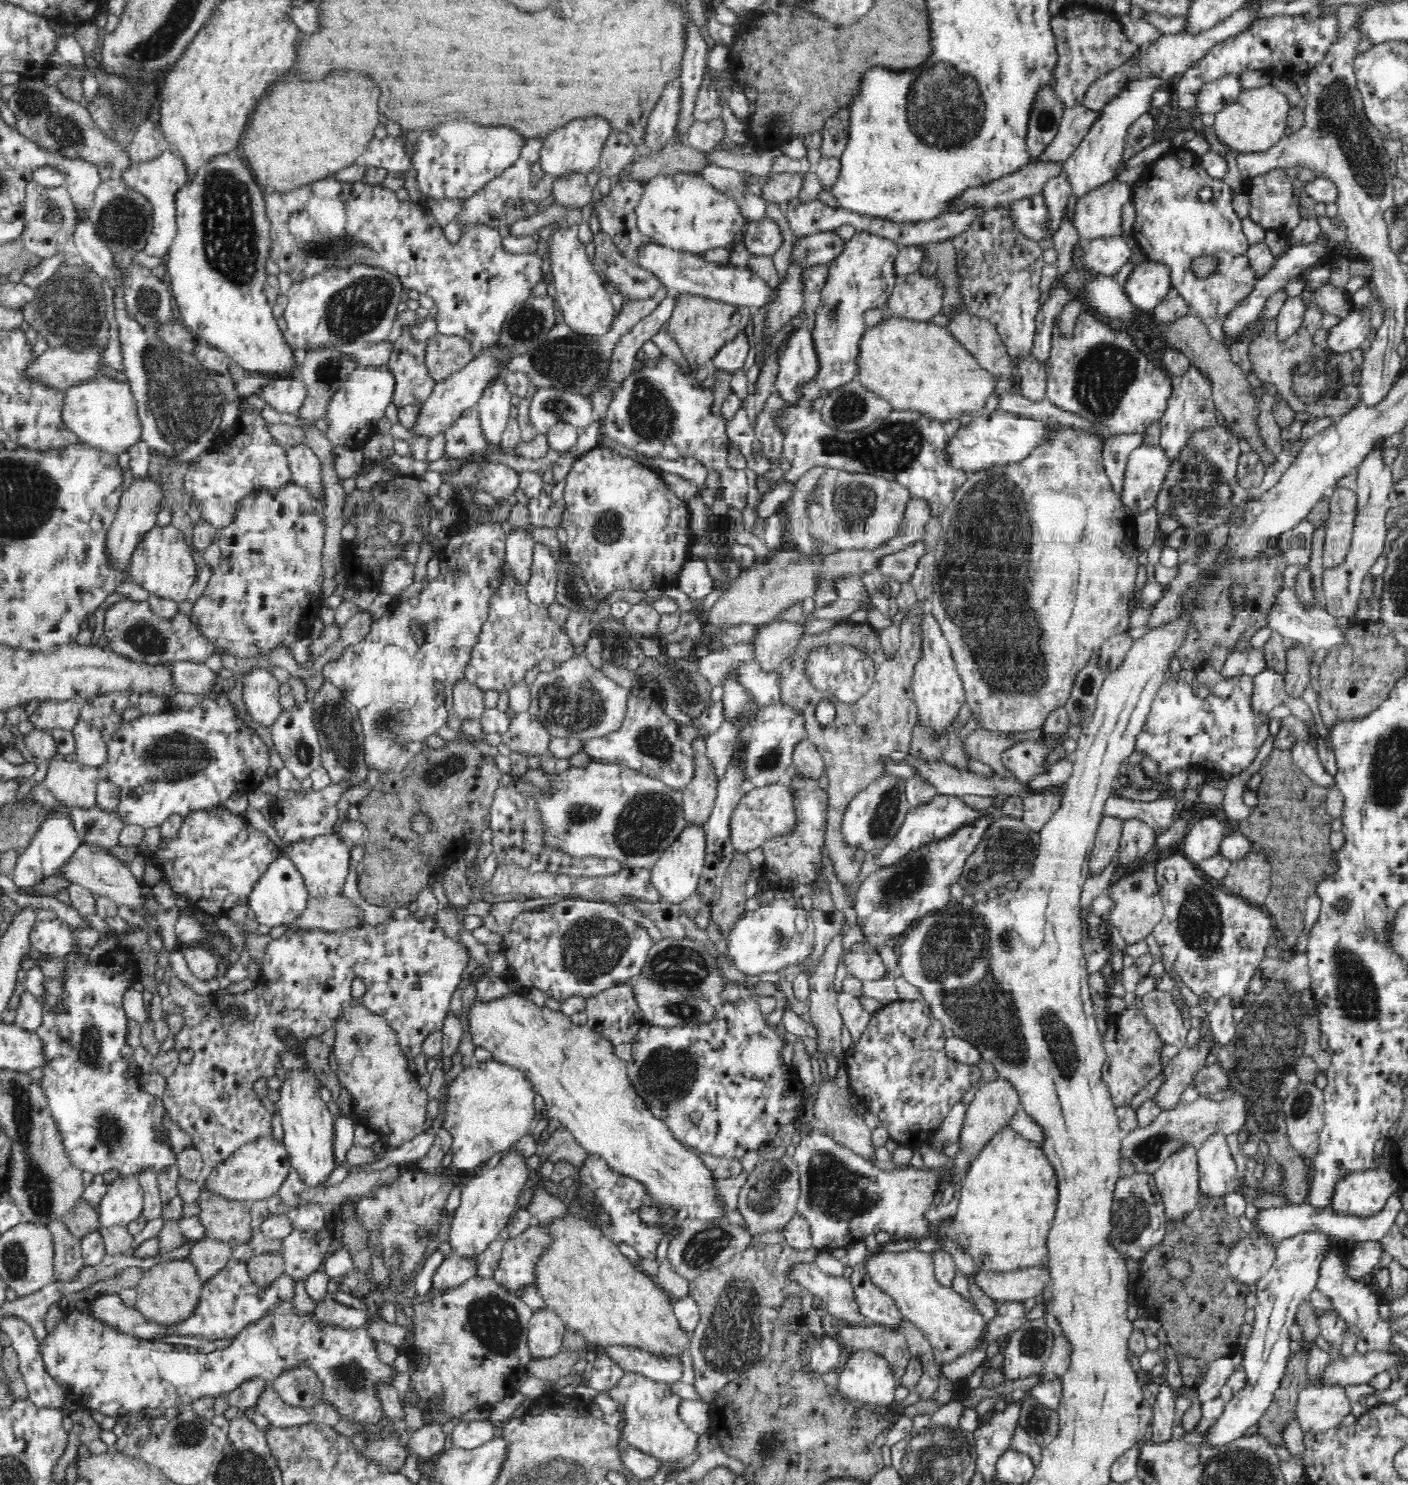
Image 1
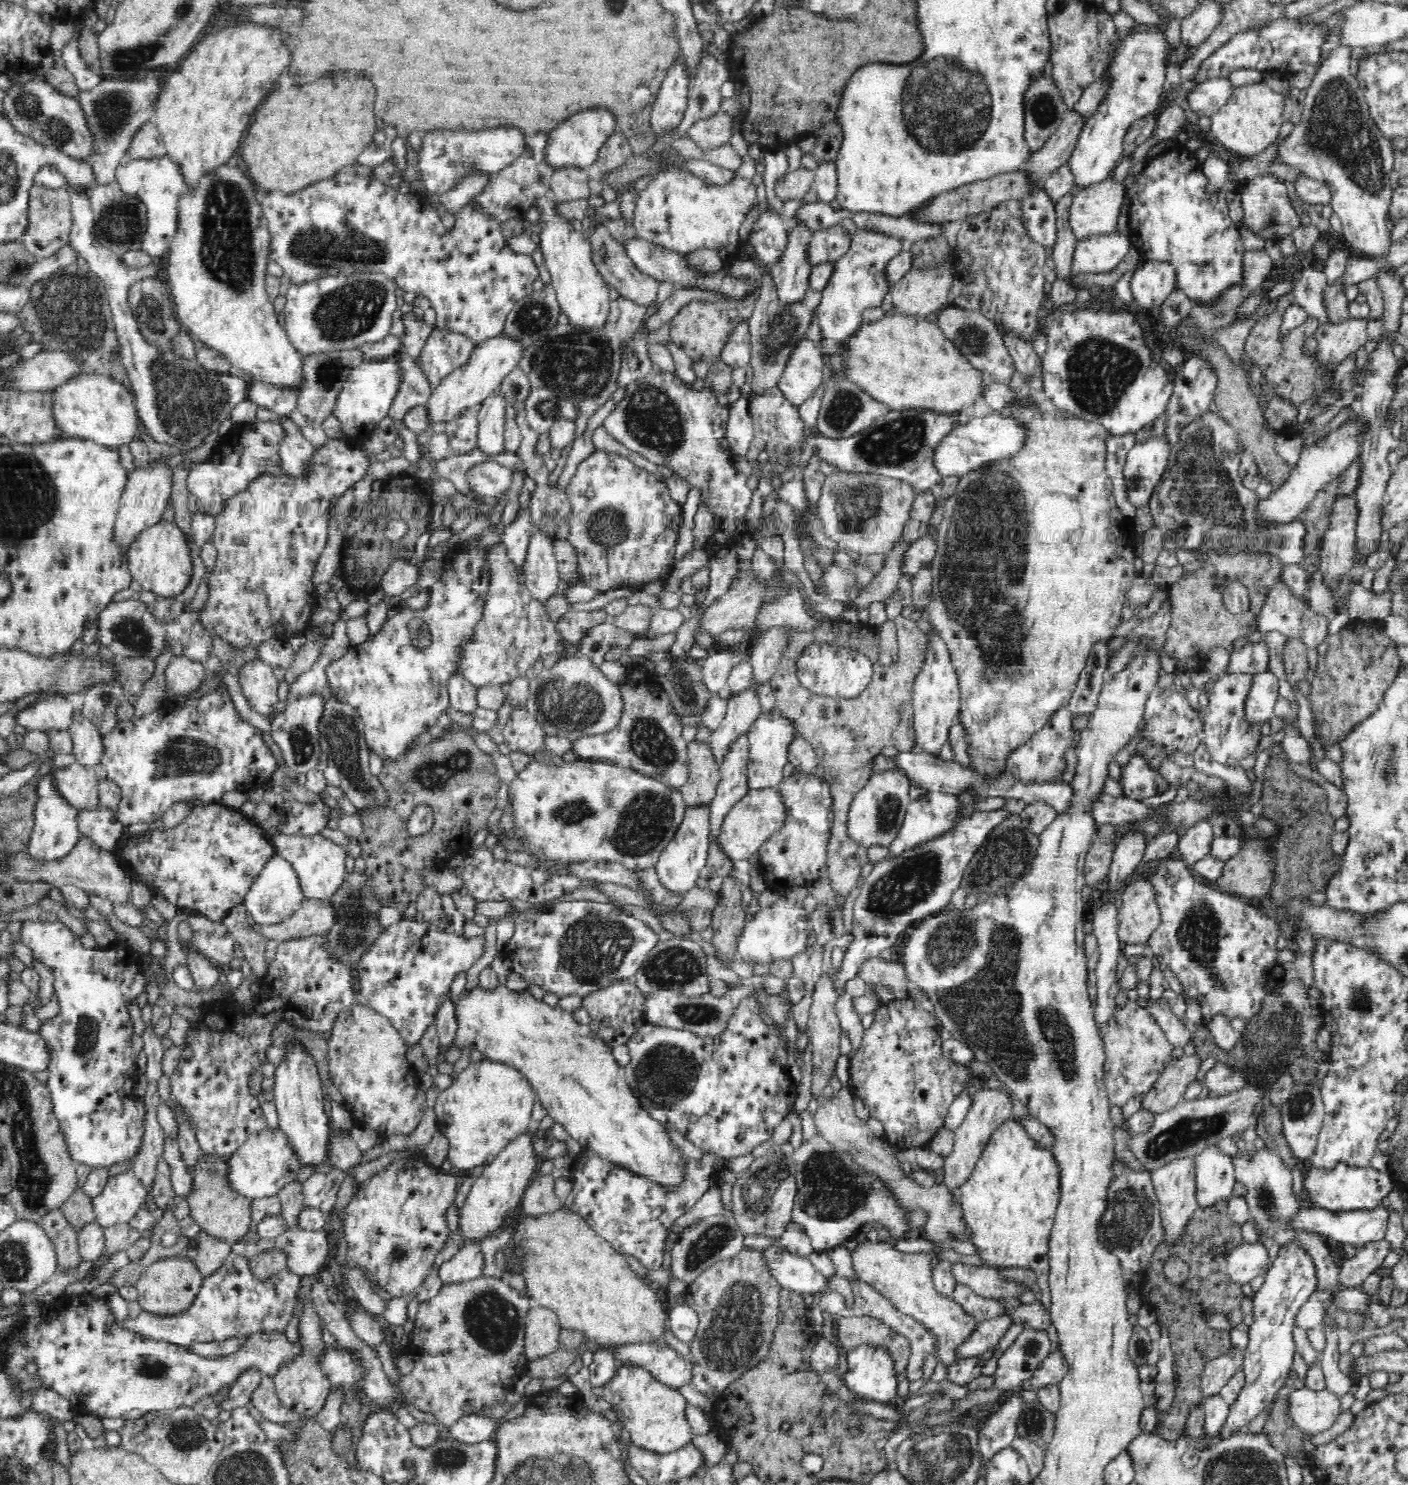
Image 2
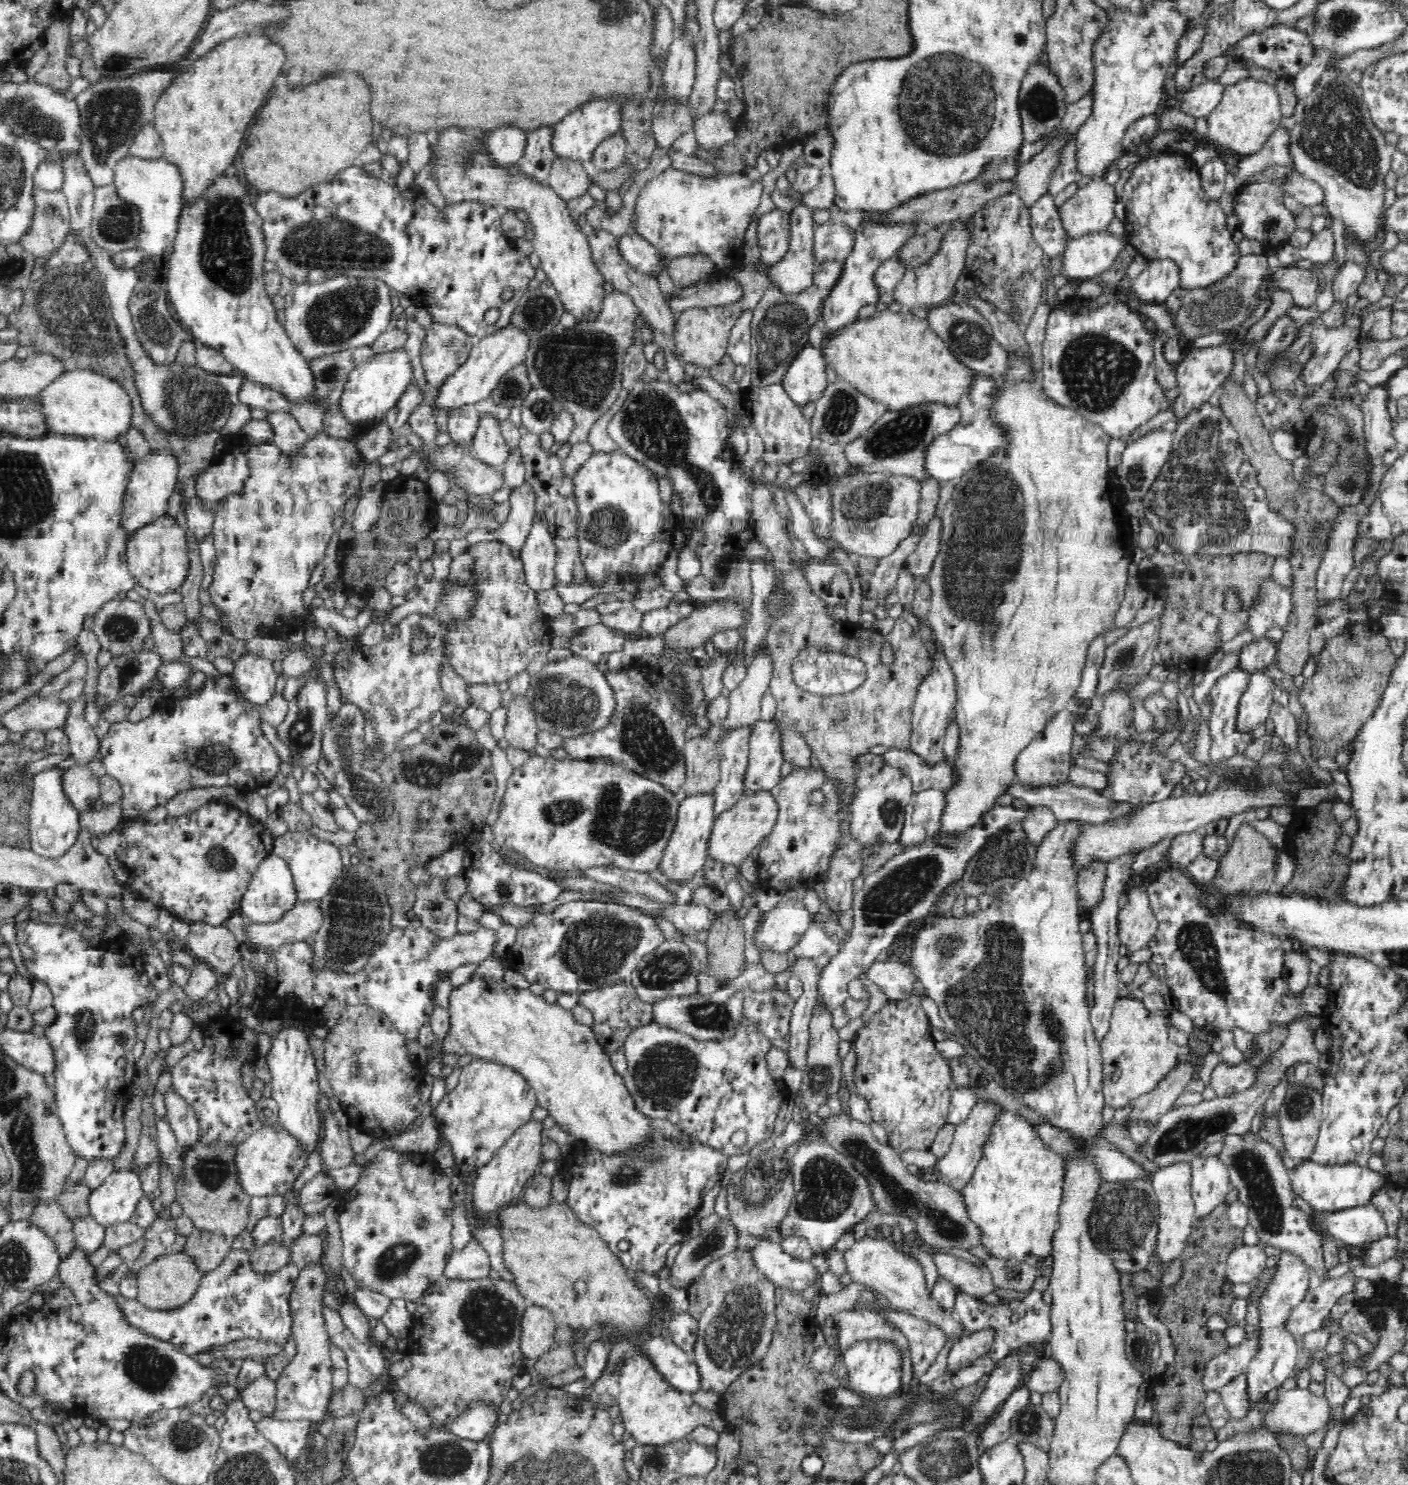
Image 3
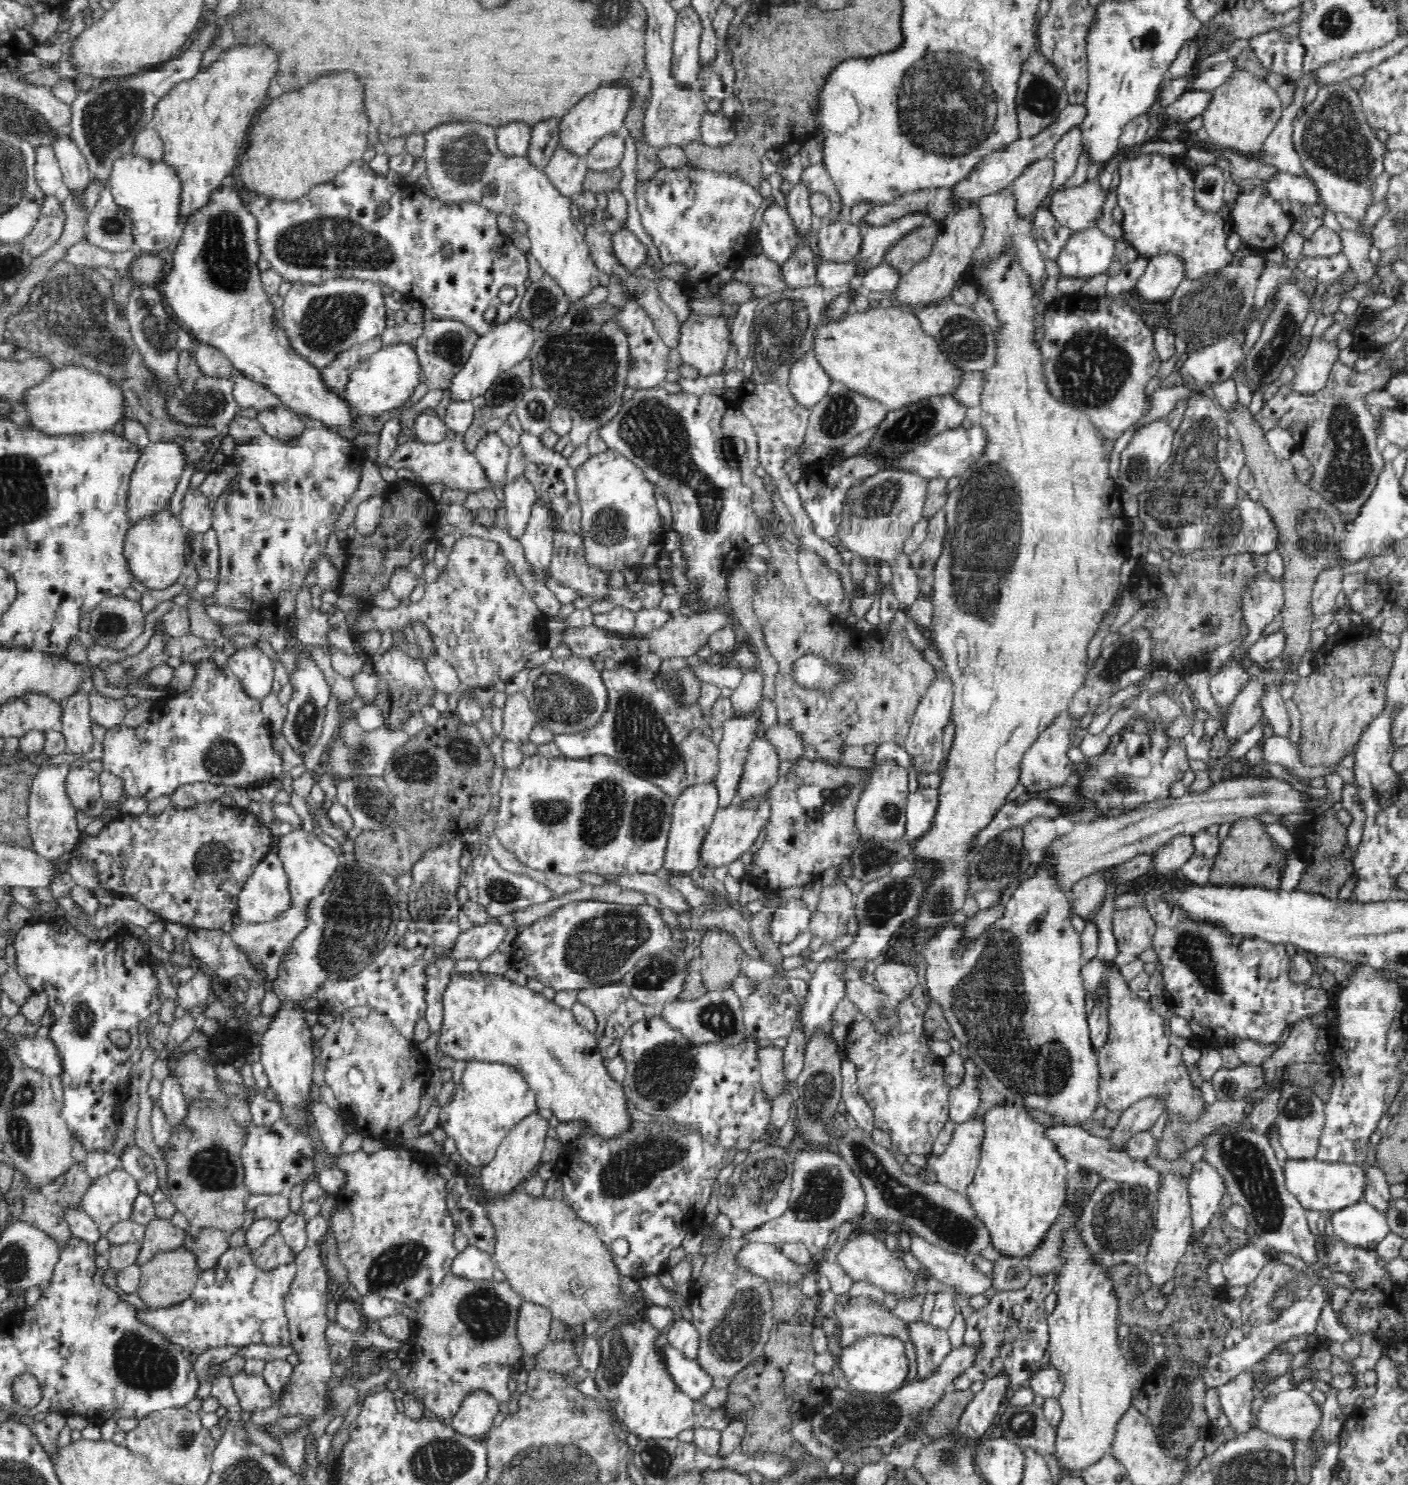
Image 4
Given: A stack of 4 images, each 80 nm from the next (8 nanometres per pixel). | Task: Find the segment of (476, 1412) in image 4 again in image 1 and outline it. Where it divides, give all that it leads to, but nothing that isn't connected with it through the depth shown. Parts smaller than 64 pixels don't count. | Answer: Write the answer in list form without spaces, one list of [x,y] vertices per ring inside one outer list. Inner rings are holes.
[[[490,1420],[462,1421],[455,1424],[451,1434],[452,1446],[463,1450],[475,1450],[494,1438],[494,1423]]]

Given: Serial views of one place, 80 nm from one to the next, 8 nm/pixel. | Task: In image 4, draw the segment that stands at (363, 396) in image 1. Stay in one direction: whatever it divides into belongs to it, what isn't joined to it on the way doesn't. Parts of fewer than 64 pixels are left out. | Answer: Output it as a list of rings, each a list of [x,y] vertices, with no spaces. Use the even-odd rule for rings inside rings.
[[[394,344],[380,348],[350,374],[343,398],[350,407],[352,418],[378,418],[384,412],[391,414],[396,408],[404,406],[420,384],[420,374],[421,367],[416,352],[409,344]]]

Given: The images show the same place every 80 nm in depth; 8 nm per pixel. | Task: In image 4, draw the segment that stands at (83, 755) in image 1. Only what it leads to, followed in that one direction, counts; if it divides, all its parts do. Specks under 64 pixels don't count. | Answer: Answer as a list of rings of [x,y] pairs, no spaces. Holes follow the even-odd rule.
[[[76,692],[63,702],[62,733],[66,741],[67,752],[86,755],[94,745],[89,717],[89,698],[85,692]]]

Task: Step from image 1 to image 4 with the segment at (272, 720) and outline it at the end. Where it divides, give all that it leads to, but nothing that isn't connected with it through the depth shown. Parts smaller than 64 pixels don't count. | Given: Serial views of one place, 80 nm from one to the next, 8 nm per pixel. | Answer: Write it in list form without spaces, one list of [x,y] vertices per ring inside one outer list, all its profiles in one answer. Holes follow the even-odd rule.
[[[258,647],[240,649],[228,658],[227,666],[249,698],[261,701],[270,694],[274,682],[274,663]]]

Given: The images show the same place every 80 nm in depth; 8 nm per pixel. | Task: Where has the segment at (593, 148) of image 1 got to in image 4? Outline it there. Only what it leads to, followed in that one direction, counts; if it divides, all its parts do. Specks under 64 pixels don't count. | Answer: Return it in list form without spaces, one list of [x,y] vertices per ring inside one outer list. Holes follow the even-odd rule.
[[[604,86],[602,89],[594,91],[594,94],[588,94],[584,98],[588,98],[588,100],[582,100],[576,106],[572,106],[572,110],[559,119],[557,124],[559,128],[557,144],[560,149],[570,153],[570,155],[582,158],[588,157],[594,144],[604,135],[623,133],[623,120],[631,101],[631,91],[626,87]]]

